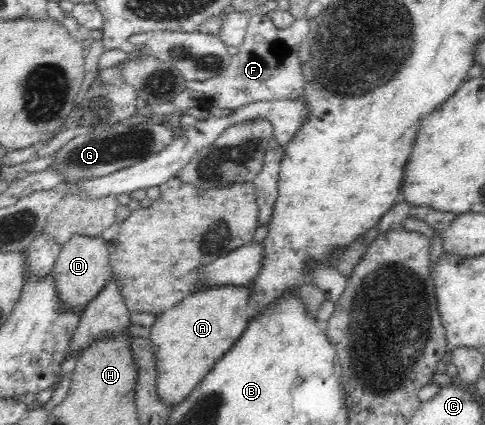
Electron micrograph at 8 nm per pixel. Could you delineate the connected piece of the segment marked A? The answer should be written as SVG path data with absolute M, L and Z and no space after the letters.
M203 285L156 317L150 339L162 401L176 406L187 399L215 362L238 341L252 317L251 295L252 289L245 285Z

